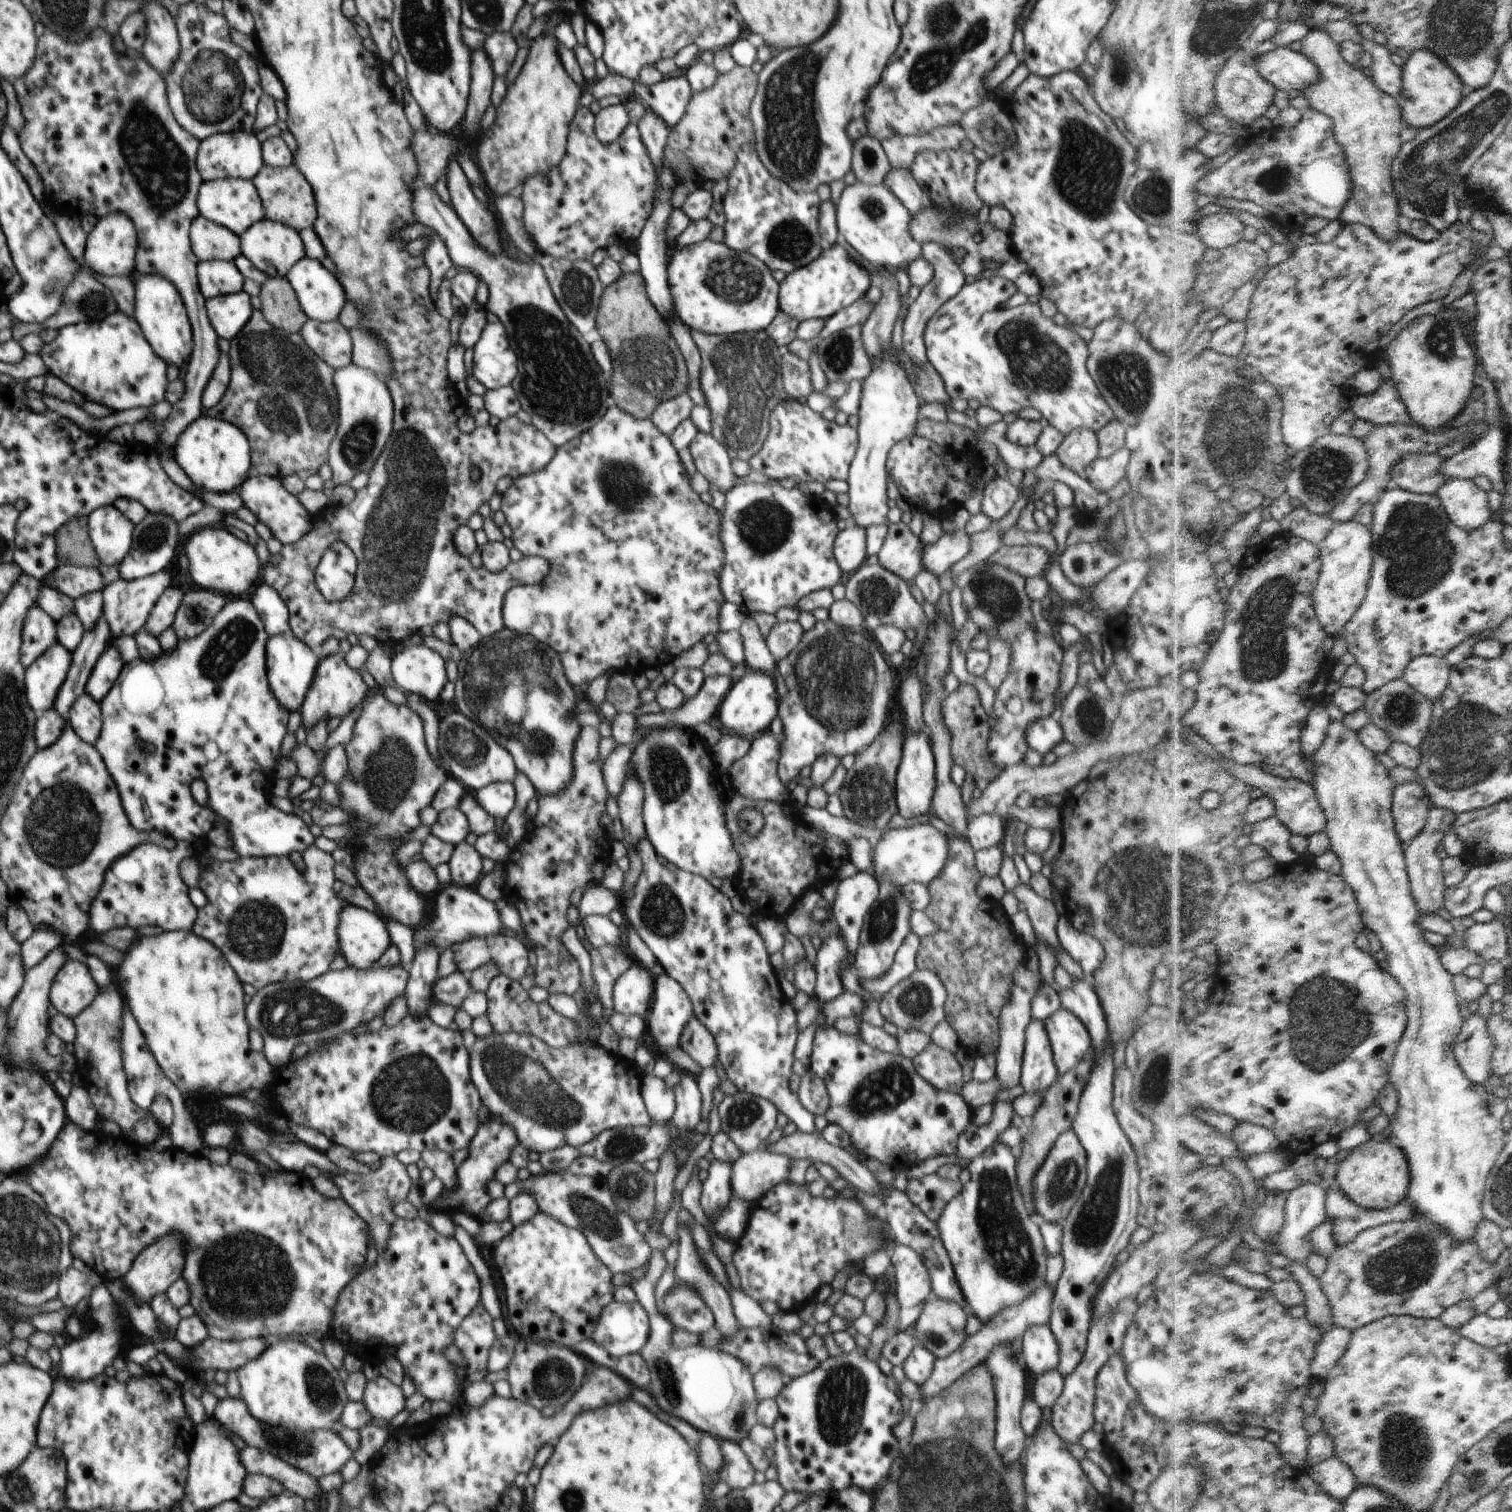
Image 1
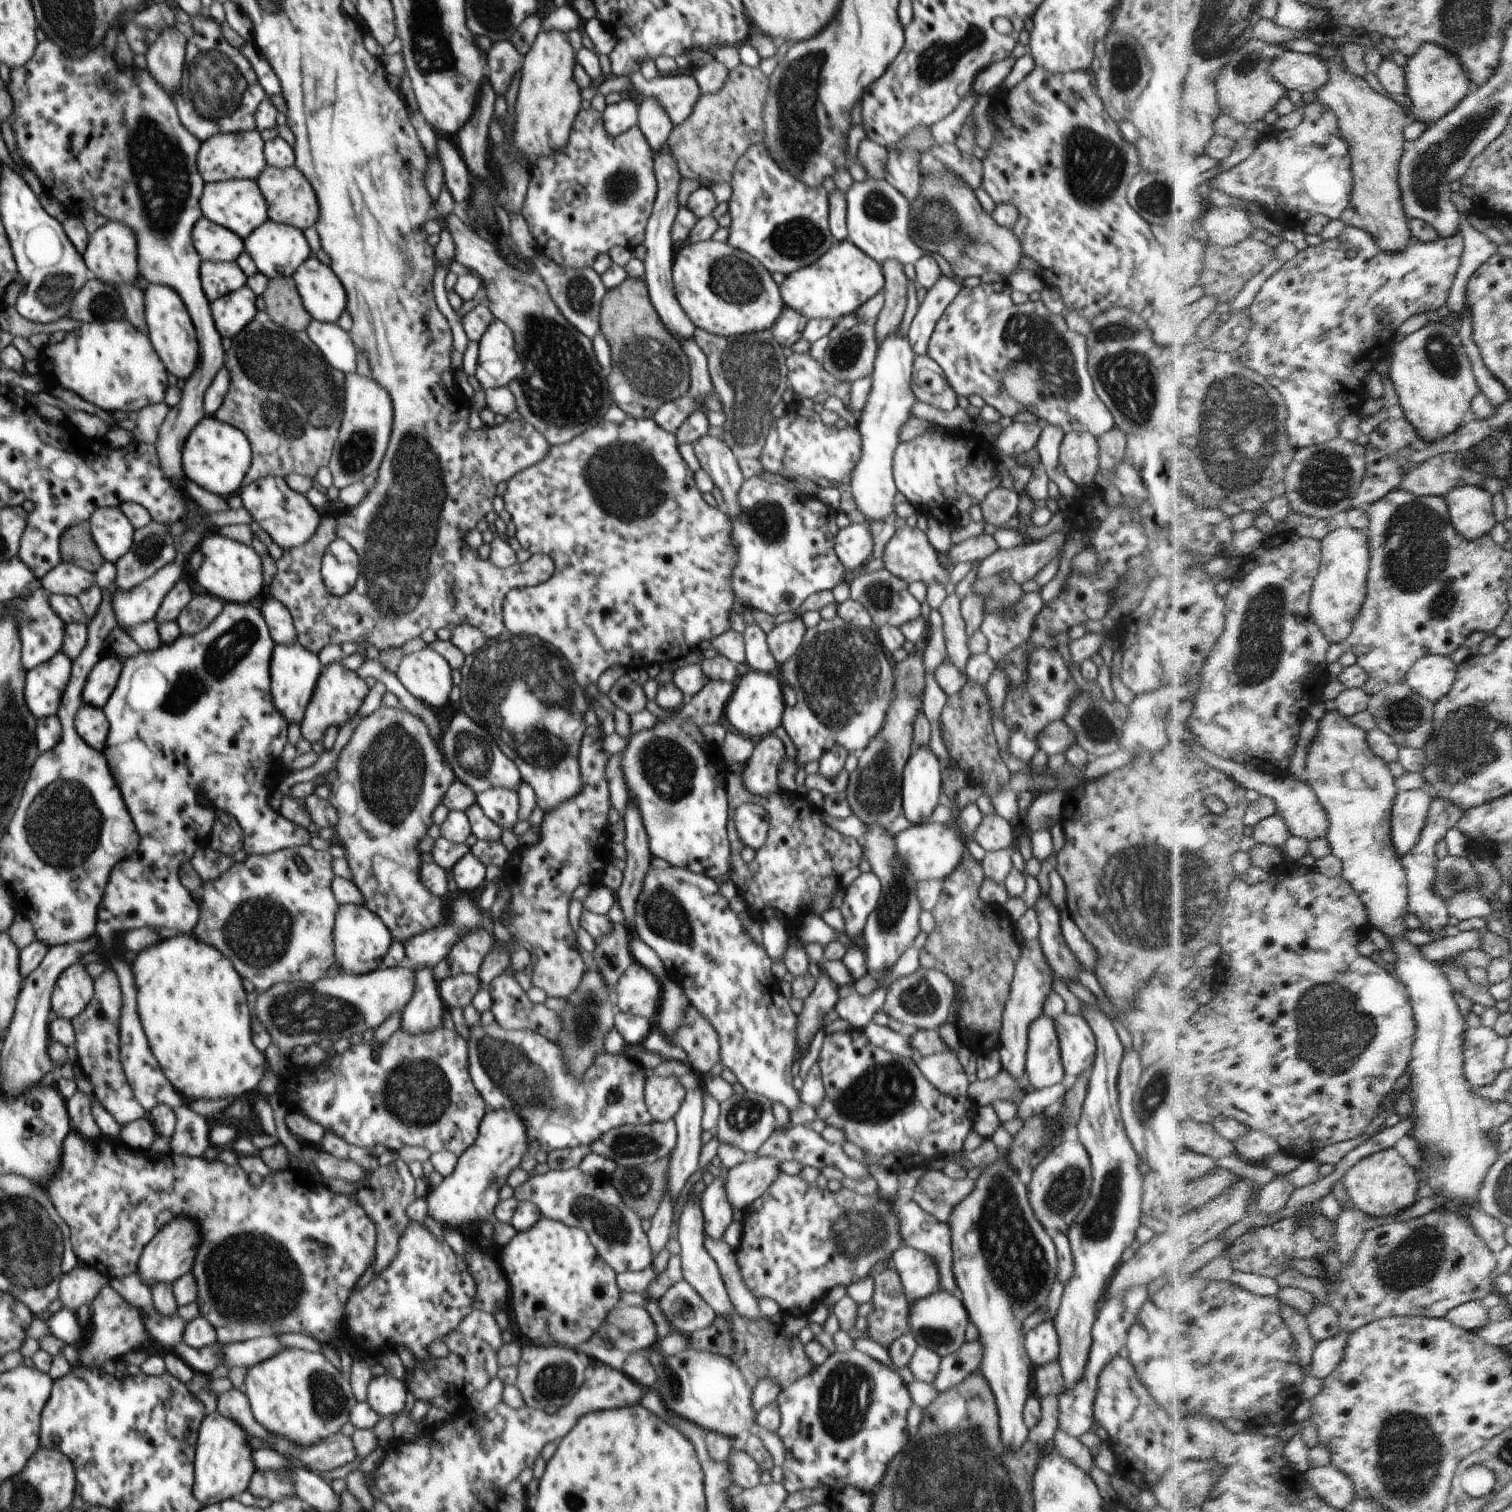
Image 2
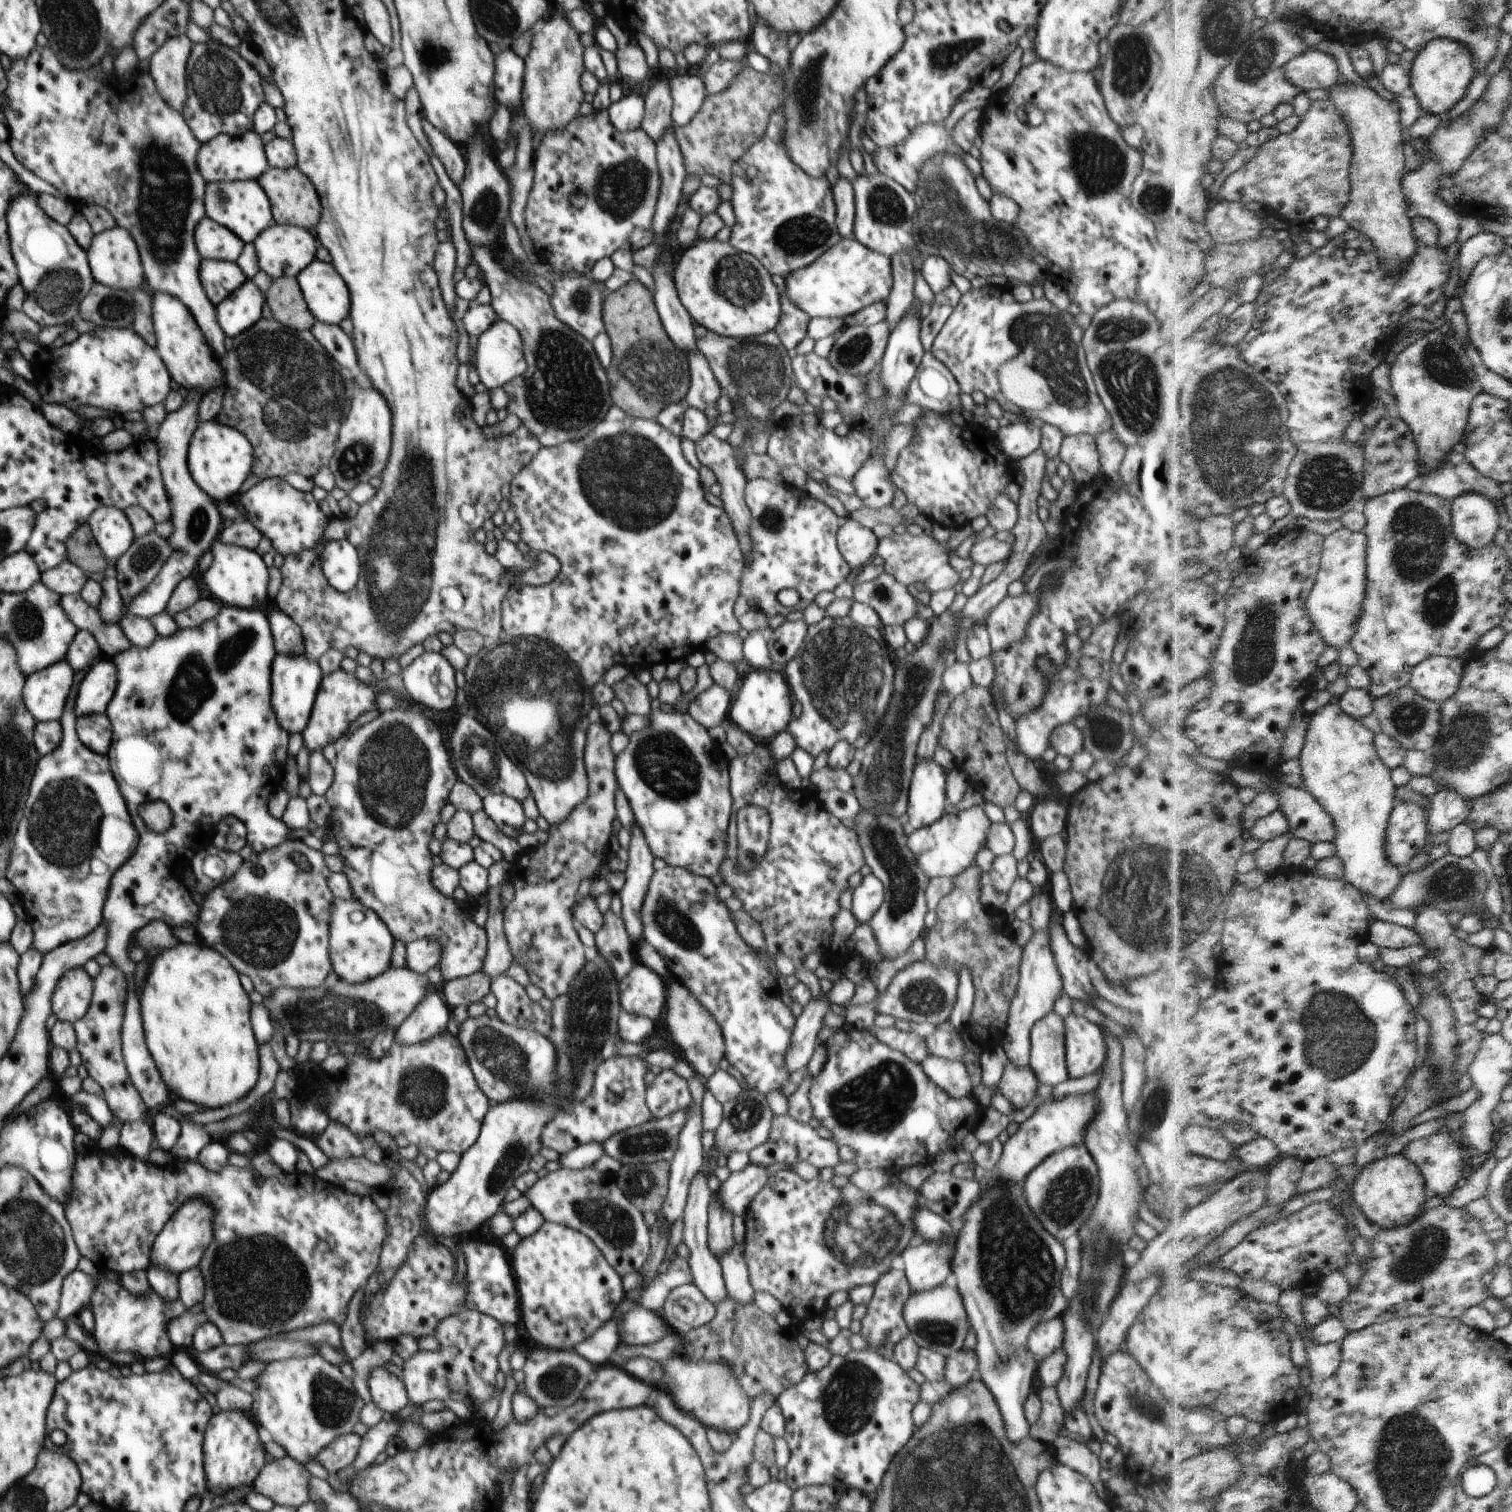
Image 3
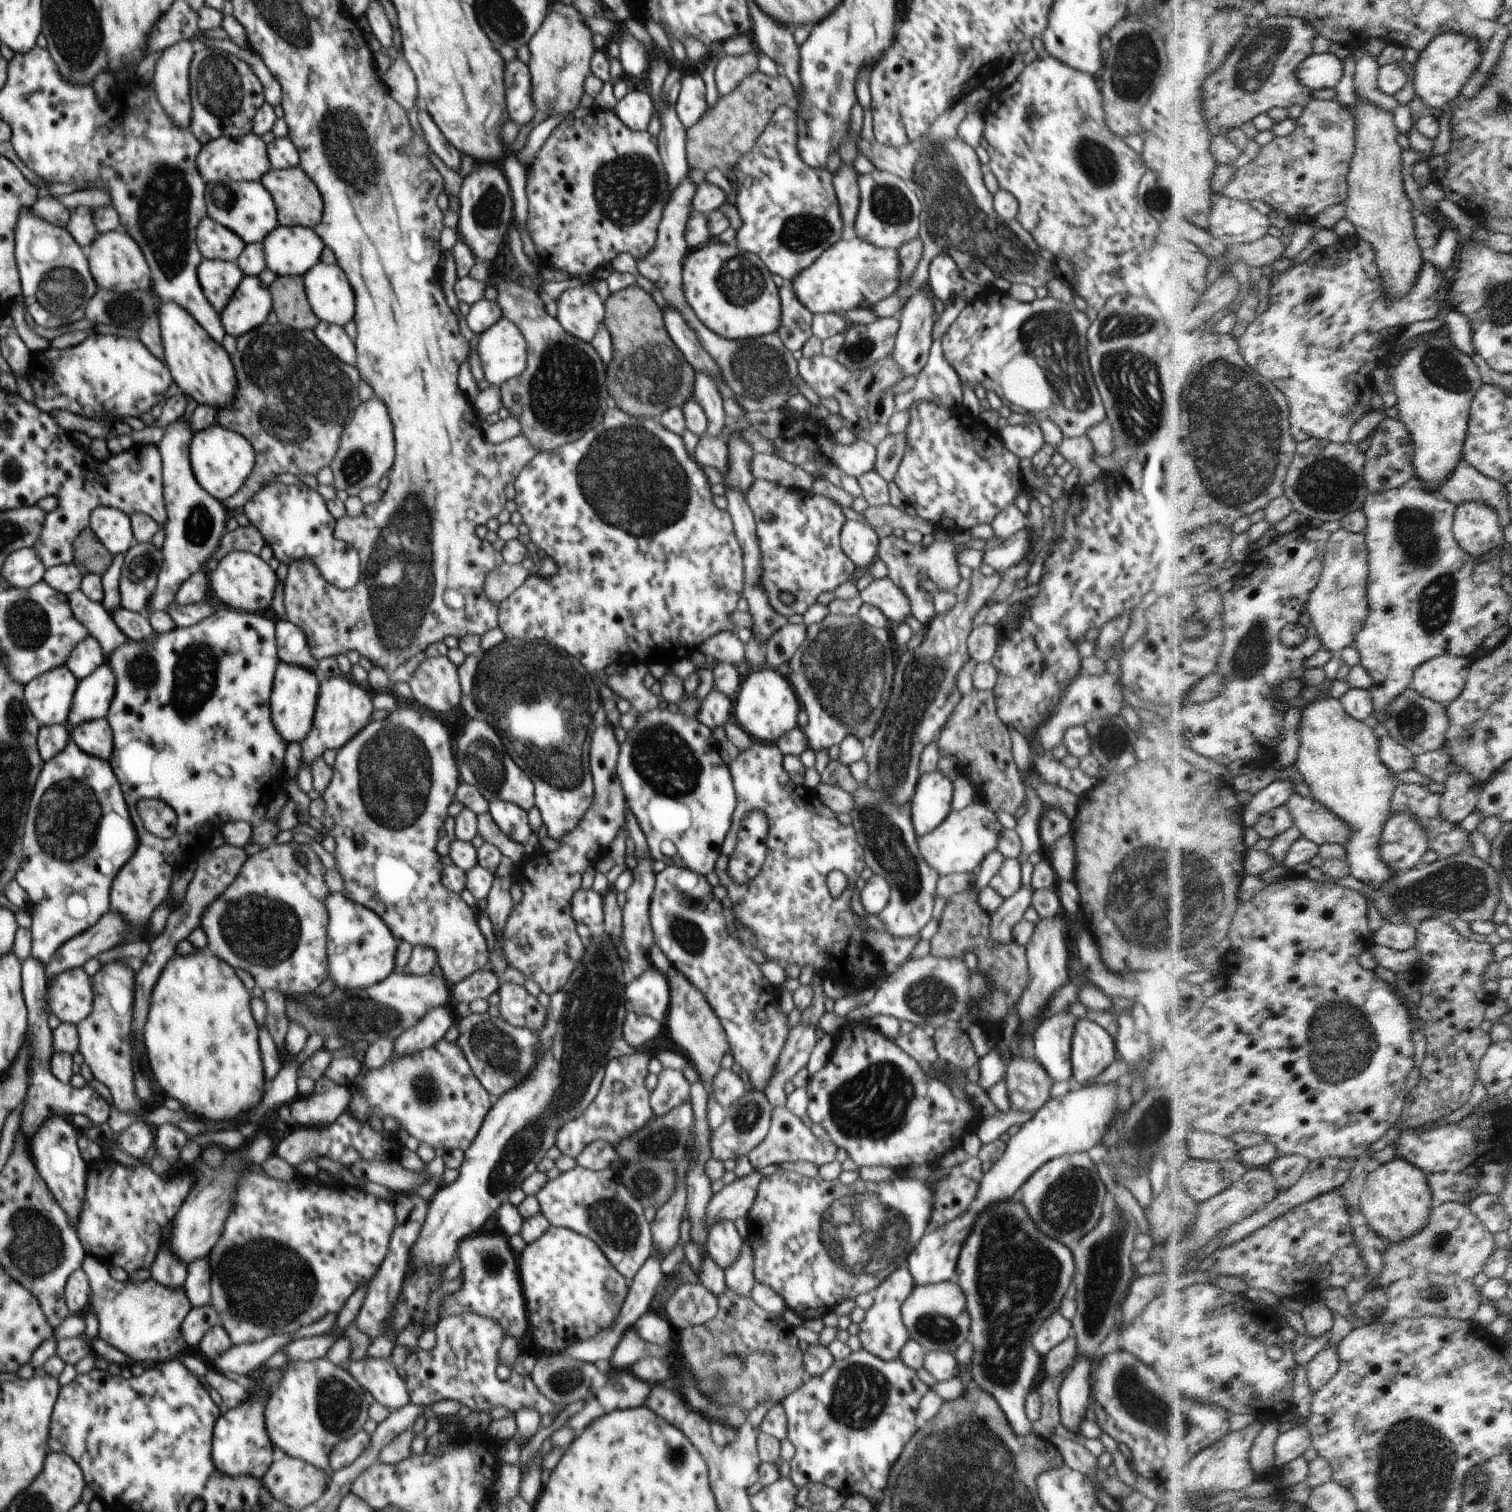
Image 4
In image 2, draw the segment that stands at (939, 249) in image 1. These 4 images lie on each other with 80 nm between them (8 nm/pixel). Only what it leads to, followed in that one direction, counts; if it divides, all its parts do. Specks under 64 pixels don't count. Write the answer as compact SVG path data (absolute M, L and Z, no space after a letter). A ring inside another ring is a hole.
M942 275L932 288L926 292L926 297L907 332L908 340L918 355L926 355L930 337L934 332L938 319L952 304L962 285Z

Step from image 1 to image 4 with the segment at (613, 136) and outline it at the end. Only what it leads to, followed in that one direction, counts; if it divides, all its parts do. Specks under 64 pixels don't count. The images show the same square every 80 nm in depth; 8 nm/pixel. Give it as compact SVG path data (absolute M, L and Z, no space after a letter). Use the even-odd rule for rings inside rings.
M633 91L621 98L613 112L631 131L647 131L655 104L651 94Z

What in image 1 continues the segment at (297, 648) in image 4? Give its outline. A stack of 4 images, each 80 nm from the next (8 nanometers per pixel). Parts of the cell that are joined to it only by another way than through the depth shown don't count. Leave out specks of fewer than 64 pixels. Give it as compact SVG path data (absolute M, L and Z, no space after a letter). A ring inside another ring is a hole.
M259 581L247 596L252 606L256 608L269 636L291 633L290 626L288 626L288 608L274 588Z

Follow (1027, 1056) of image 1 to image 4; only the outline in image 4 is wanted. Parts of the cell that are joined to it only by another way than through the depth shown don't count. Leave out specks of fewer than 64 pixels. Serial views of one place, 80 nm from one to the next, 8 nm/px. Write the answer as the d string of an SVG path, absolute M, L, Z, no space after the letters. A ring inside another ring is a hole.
M1068 1012L1044 1018L1033 1034L1034 1058L1054 1082L1072 1079L1071 1044L1078 1019Z

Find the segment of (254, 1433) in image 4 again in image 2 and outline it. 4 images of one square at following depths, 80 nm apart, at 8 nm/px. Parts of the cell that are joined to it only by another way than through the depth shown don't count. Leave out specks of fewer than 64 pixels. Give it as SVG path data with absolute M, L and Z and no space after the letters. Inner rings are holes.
M221 1412L207 1414L199 1426L195 1450L194 1496L199 1503L211 1505L226 1499L238 1498L249 1487L257 1469L253 1459L255 1447L248 1444L246 1431Z

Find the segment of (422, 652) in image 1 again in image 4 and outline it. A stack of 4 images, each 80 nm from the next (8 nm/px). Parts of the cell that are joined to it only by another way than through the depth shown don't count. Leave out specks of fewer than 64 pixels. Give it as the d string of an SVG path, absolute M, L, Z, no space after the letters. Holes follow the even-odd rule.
M446 656L428 657L408 682L415 703L435 714L448 714L458 708L462 693L458 667Z

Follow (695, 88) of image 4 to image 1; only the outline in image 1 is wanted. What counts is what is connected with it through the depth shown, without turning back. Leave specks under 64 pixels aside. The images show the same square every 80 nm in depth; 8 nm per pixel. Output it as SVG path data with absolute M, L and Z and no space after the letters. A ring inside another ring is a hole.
M684 76L666 78L652 86L642 86L638 81L634 84L634 94L643 101L648 110L660 116L666 126L672 128L682 120L693 94Z

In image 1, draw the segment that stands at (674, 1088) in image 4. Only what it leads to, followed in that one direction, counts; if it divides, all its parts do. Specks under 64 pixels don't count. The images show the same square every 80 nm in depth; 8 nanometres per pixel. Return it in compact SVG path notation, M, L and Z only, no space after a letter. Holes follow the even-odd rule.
M648 1074L642 1077L640 1092L652 1123L665 1125L672 1119L676 1109L674 1087L670 1088L663 1079Z

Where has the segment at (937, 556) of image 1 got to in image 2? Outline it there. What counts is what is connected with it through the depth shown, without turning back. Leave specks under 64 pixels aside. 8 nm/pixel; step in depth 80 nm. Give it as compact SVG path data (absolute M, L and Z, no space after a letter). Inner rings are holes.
M982 533L960 544L954 545L951 549L950 556L939 553L940 564L949 570L952 562L976 562L979 564L984 560L992 556L998 549L998 544L992 535Z

